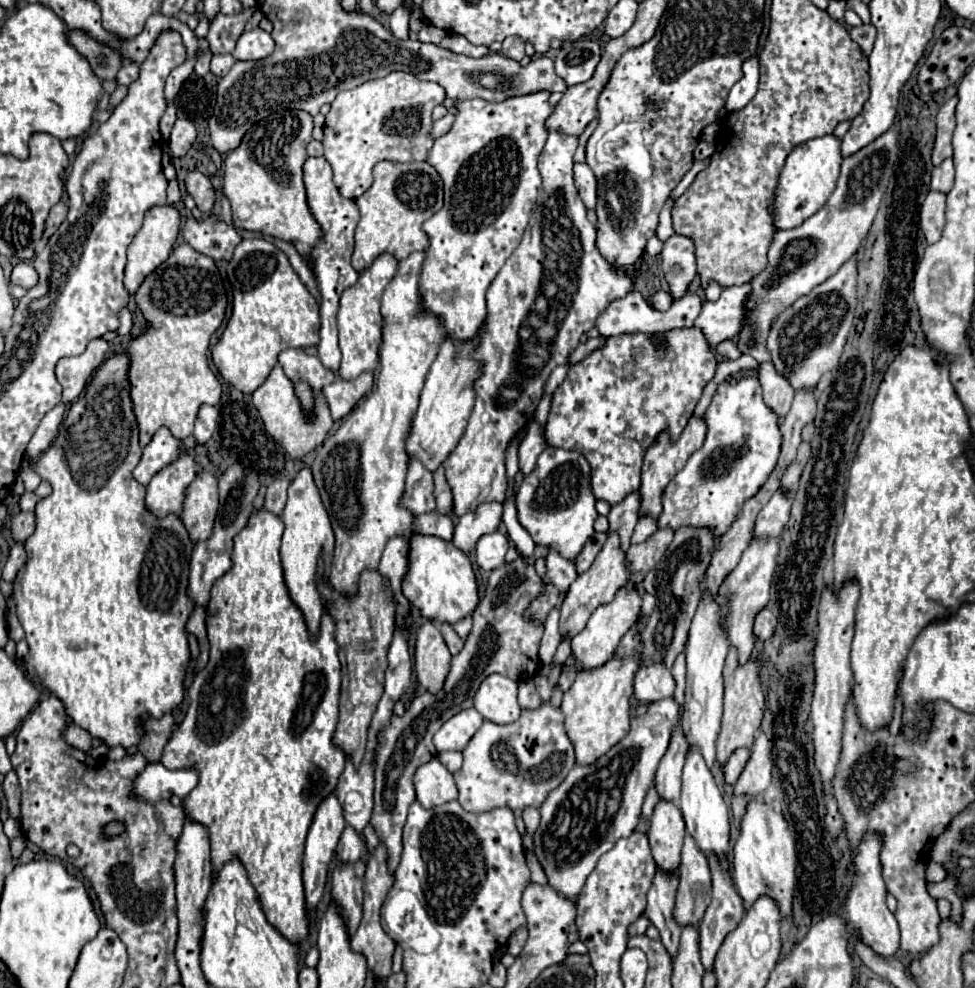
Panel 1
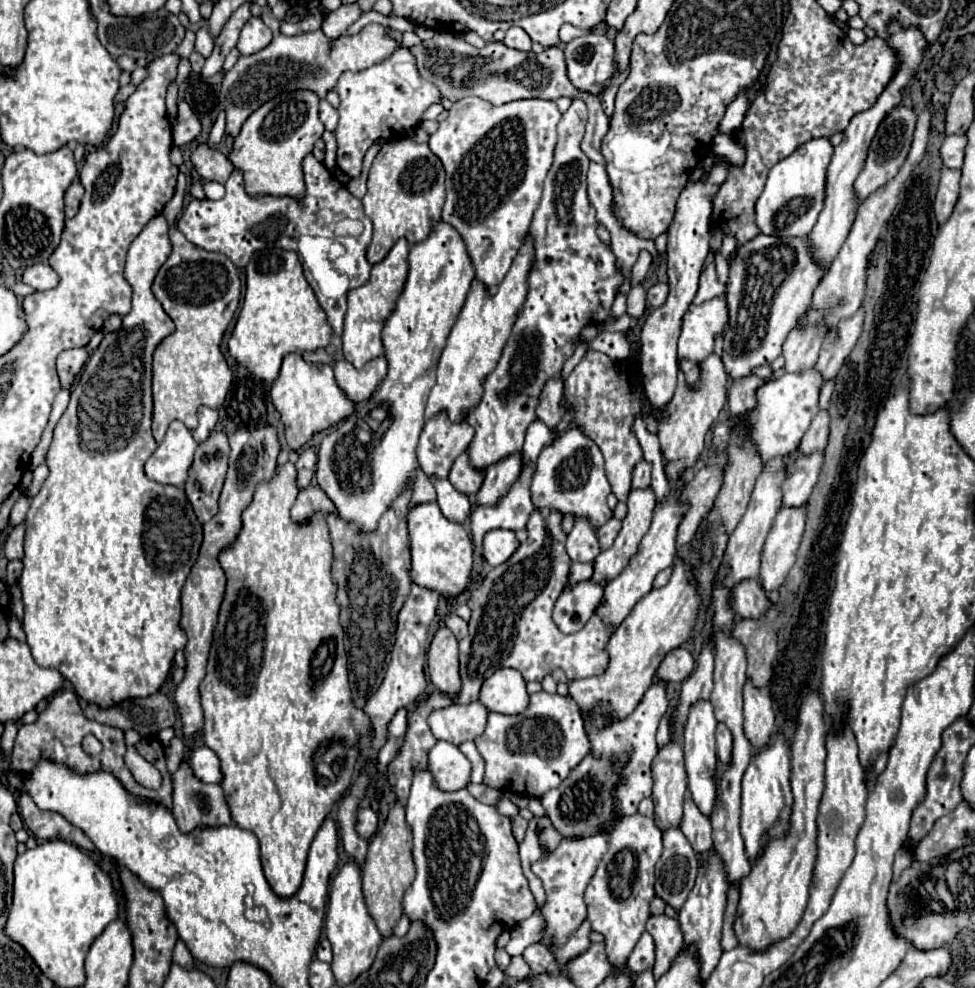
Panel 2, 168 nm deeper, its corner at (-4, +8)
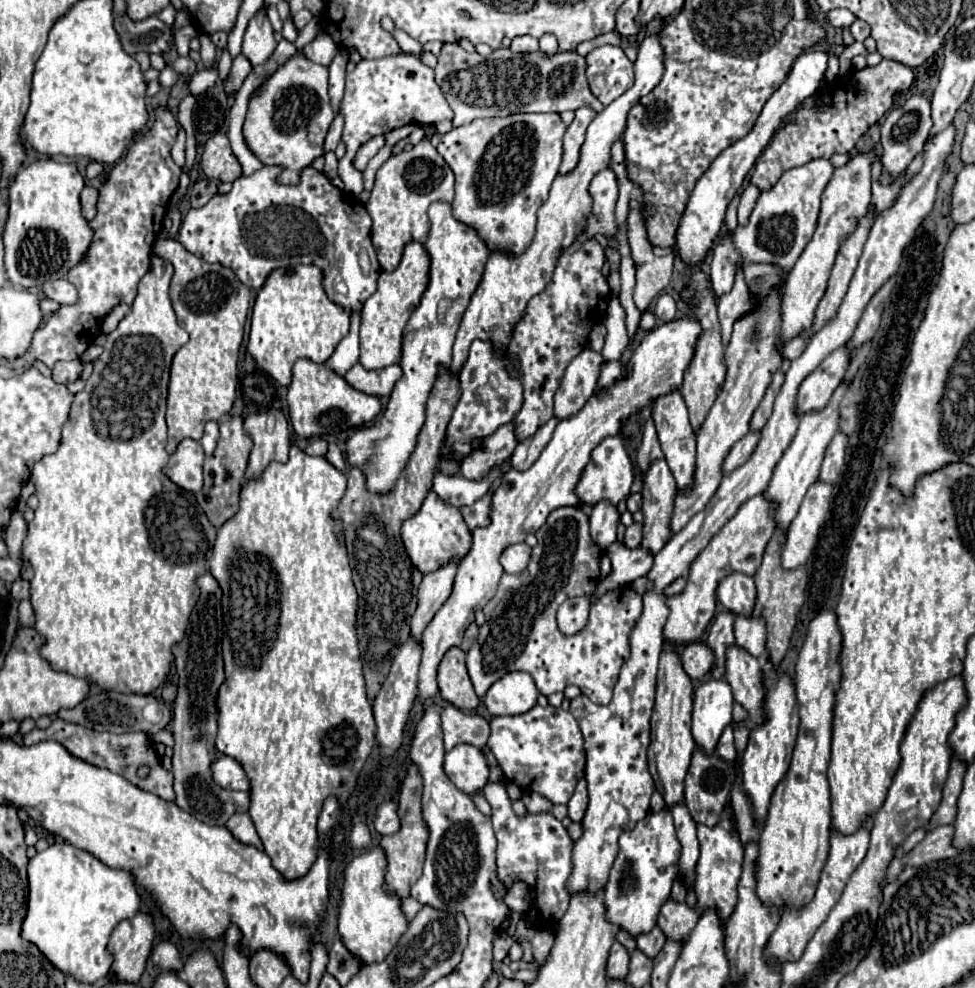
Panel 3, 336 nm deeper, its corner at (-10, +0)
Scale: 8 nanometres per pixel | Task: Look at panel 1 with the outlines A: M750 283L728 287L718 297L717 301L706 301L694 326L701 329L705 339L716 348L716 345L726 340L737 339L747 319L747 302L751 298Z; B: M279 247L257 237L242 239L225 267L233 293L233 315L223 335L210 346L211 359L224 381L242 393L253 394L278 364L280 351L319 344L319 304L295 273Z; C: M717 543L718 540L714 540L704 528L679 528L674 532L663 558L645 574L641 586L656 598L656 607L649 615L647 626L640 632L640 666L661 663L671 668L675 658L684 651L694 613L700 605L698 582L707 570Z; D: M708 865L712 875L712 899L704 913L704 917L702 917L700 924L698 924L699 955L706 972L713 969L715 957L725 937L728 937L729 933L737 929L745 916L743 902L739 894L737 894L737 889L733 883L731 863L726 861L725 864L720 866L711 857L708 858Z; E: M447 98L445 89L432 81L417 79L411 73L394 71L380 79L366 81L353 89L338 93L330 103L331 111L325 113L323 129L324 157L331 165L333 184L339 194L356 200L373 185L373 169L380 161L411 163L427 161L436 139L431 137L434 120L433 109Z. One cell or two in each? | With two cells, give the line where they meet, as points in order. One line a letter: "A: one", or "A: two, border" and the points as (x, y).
A: one
B: one
C: one
D: one
E: one

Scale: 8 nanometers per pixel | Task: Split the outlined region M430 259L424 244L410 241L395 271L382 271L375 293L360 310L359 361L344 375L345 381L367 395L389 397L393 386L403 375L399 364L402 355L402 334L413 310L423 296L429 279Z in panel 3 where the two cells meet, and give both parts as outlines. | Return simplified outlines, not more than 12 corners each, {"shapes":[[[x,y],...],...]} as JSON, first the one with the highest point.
{"shapes":[[[410,241],[360,310],[363,369],[400,362],[430,259]],[[357,362],[344,379],[353,389],[390,396],[402,375],[398,363],[367,370]]]}

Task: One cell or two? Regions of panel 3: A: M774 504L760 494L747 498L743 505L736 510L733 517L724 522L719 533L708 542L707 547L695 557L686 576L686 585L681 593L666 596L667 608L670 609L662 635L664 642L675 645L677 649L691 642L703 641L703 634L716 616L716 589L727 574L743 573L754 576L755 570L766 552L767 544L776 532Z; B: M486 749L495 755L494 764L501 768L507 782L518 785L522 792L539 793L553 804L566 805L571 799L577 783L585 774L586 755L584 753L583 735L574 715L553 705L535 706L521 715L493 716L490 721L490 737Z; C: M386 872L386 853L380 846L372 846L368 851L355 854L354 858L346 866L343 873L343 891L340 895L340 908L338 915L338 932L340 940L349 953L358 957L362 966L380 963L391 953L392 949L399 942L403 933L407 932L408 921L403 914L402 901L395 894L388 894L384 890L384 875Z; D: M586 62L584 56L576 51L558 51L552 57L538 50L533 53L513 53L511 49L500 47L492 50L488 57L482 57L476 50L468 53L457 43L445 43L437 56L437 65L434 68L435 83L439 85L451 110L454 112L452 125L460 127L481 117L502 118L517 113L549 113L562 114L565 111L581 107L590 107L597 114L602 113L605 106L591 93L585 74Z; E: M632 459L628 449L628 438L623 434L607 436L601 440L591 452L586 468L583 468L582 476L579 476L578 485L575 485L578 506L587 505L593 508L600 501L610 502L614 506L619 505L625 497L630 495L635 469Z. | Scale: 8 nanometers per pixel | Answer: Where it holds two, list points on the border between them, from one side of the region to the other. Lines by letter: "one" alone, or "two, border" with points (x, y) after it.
A: one
B: one
C: one
D: one
E: one

